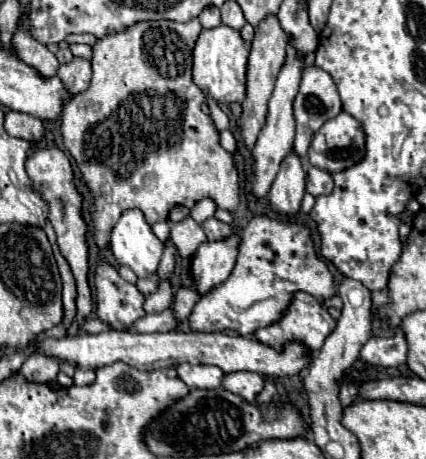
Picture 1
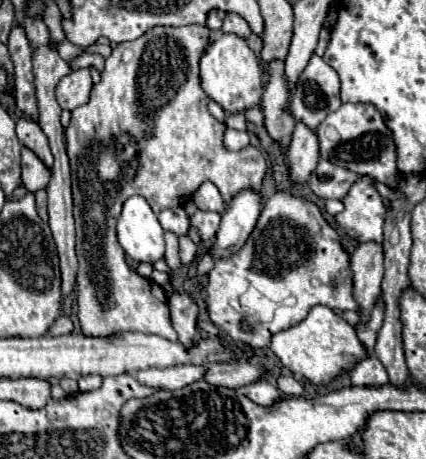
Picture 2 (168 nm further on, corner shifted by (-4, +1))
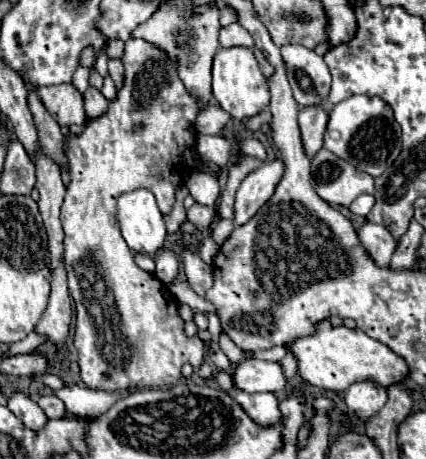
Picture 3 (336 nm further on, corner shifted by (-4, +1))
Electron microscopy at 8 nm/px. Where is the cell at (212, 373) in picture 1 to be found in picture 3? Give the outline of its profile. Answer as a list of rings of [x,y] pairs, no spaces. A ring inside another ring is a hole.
[[[245,360],[235,366],[233,382],[243,392],[273,392],[279,394],[287,386],[283,366],[267,360]]]

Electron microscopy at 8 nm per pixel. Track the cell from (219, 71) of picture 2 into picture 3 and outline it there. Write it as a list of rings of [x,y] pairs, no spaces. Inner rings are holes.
[[[219,48],[213,60],[213,98],[237,120],[251,118],[269,106],[271,94],[267,78],[261,74],[257,58],[249,48]]]

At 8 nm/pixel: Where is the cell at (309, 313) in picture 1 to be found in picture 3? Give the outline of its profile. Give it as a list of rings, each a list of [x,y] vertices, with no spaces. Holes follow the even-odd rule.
[[[323,320],[321,324],[317,324],[317,332],[313,336],[293,342],[289,348],[299,360],[299,376],[305,382],[323,390],[345,392],[351,384],[365,380],[371,380],[381,388],[389,388],[395,384],[405,384],[409,380],[407,362],[401,356],[397,356],[387,344],[367,336],[359,328],[331,328],[331,324]]]

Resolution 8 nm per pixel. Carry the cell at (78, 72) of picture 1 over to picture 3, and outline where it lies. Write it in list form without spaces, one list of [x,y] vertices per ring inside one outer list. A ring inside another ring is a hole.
[[[73,84],[37,88],[37,96],[47,112],[59,122],[59,126],[83,124],[87,118],[83,110],[83,96]]]

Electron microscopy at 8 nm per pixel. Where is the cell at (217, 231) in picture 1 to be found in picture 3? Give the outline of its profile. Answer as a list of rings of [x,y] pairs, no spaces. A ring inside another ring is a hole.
[[[193,204],[189,210],[187,210],[187,220],[193,222],[199,230],[207,232],[209,230],[209,224],[211,224],[211,208],[203,206],[203,204]]]

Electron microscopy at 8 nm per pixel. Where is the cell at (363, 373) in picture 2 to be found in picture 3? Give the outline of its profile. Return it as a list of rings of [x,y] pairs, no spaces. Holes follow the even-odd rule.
[[[357,382],[345,392],[345,402],[349,410],[365,424],[373,414],[377,414],[387,402],[387,390],[375,386],[373,382]]]

